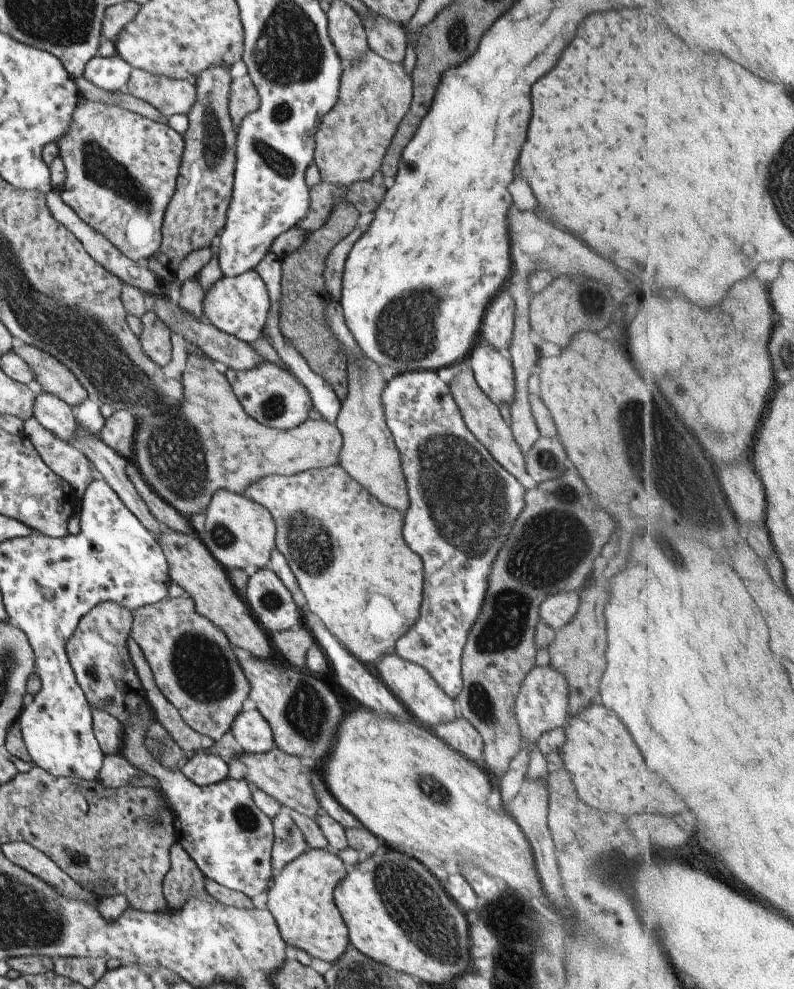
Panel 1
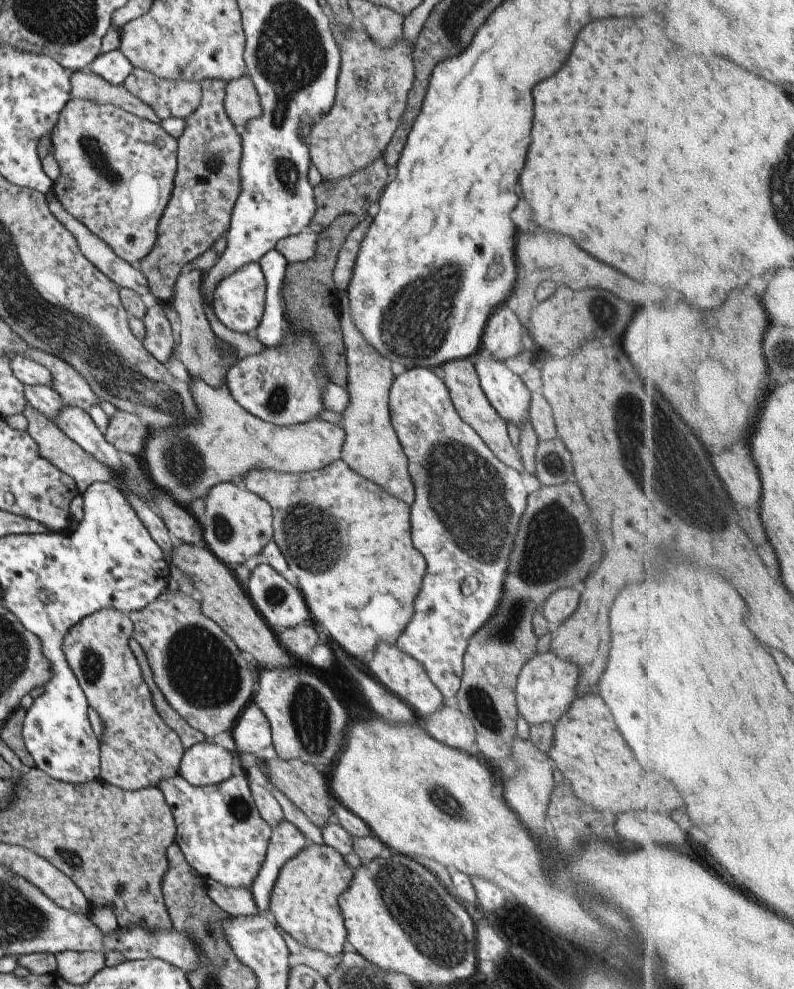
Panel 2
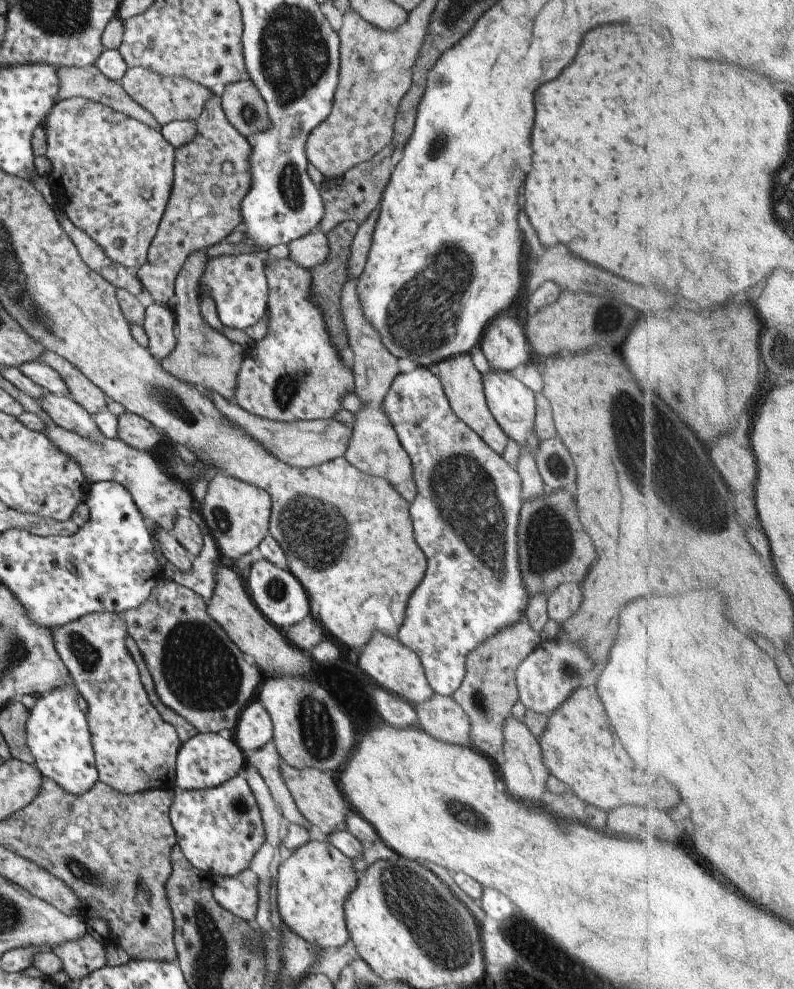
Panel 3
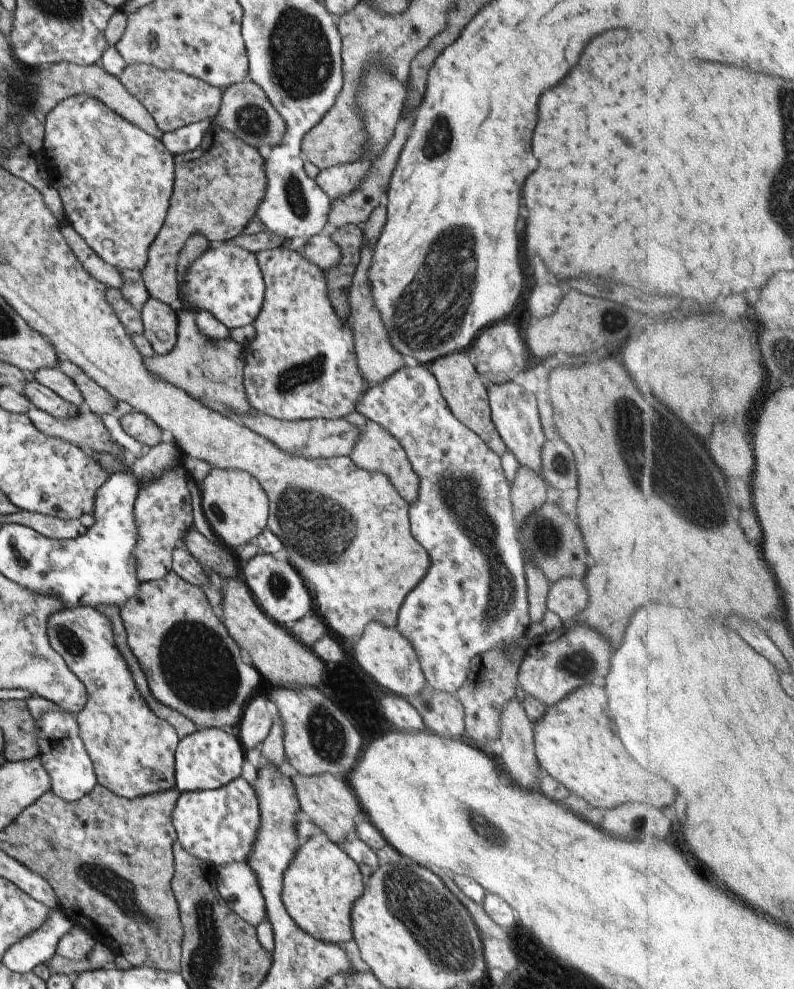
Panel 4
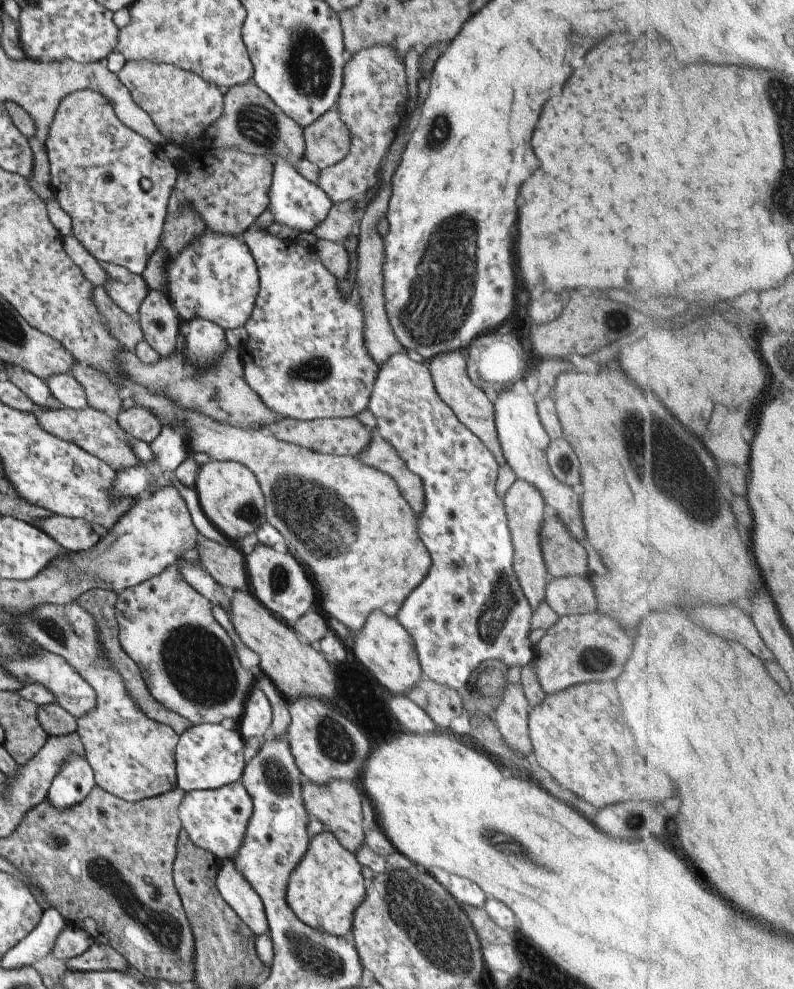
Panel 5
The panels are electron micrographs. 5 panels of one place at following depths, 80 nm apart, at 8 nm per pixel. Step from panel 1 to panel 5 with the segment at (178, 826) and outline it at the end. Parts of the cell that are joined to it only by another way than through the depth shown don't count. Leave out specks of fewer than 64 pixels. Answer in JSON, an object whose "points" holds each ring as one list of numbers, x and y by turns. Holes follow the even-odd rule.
{"points":[[235,781,216,789,187,791,181,799,178,817,188,839,222,862,225,859,231,860,235,849,241,844,251,811,250,796,243,785]]}

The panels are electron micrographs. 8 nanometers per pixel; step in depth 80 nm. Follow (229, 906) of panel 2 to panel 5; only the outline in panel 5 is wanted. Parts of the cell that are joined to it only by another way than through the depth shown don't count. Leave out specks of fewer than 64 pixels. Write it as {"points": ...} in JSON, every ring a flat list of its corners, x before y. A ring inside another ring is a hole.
{"points":[[229,859,220,863,214,883,221,898,256,937,267,933,268,926,261,899,232,867]]}

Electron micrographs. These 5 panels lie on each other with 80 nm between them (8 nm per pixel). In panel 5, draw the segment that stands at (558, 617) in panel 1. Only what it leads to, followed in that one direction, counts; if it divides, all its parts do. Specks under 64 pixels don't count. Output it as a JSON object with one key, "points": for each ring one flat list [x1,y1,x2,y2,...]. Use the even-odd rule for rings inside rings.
{"points":[[588,575,555,578,544,586,544,599,559,617,596,610,594,588]]}

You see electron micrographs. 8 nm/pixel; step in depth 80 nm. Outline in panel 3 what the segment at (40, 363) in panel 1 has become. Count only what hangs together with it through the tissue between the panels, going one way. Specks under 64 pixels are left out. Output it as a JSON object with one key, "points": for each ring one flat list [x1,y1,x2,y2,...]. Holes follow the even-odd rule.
{"points":[[45,351,40,356,41,362,56,370,64,385,67,385,69,398,81,405,90,416,101,409,106,409,106,394,91,384,74,366,54,352]]}

